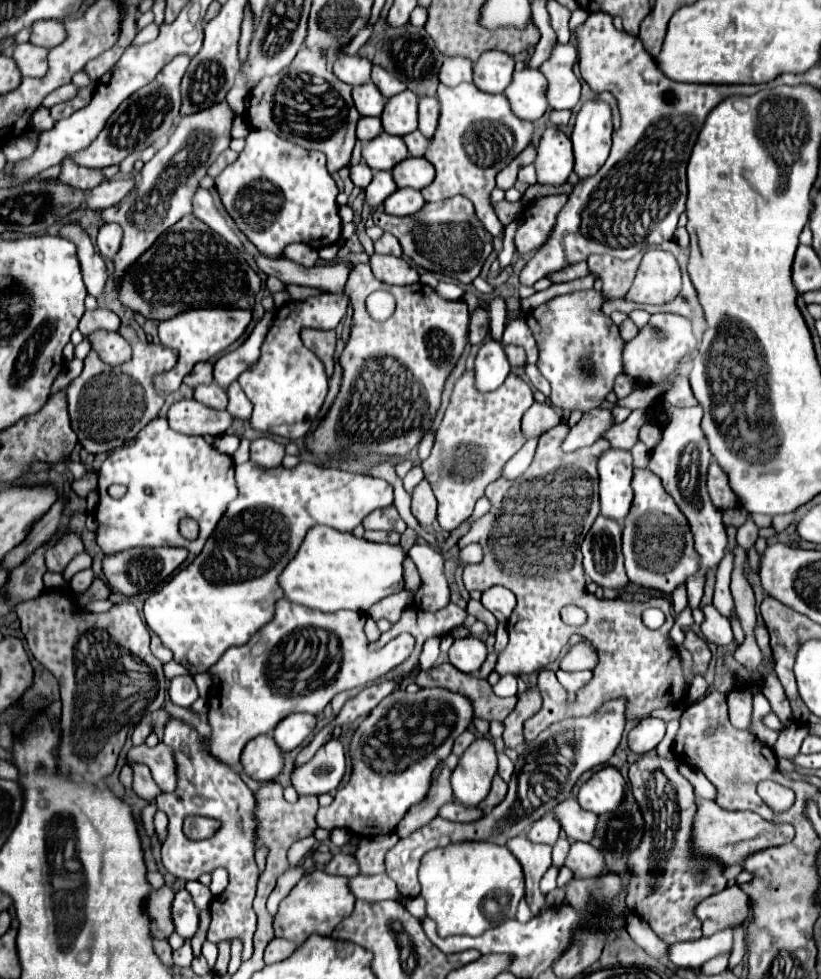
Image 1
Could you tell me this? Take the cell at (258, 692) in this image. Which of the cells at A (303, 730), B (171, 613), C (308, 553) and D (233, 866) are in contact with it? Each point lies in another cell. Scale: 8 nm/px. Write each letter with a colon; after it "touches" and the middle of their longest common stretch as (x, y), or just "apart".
A: touches (289, 715)
B: touches (250, 636)
C: touches (323, 611)
D: touches (217, 757)

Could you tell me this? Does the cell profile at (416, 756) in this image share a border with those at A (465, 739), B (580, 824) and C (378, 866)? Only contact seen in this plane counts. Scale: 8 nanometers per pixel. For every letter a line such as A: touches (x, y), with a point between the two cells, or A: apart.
A: touches (455, 739)
B: apart
C: touches (378, 835)

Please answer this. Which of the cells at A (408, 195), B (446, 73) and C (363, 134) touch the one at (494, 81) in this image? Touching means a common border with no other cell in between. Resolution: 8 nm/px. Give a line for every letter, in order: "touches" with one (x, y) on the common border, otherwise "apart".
A: apart
B: touches (472, 73)
C: apart

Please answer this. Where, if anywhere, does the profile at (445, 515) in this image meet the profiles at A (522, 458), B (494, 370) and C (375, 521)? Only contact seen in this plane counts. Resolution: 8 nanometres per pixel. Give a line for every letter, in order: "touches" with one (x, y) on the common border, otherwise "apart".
A: touches (510, 458)
B: touches (489, 391)
C: apart

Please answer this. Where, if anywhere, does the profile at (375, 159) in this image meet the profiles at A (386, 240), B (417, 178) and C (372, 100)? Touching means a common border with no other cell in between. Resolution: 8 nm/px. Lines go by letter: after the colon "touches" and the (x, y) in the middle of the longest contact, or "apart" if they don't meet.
A: apart
B: touches (399, 161)
C: apart

